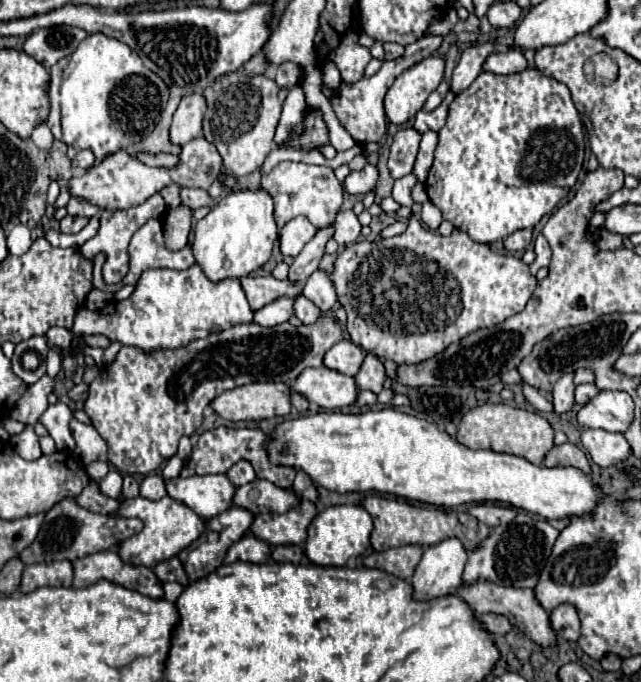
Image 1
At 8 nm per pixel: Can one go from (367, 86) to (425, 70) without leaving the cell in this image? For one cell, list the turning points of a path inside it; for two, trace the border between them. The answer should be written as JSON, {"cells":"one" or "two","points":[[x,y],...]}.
{"cells":"two","points":[[388,122],[386,110],[384,109],[384,99],[388,89],[406,69],[413,67],[422,59],[426,59],[426,57],[434,54]]}

